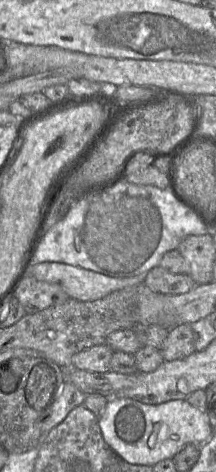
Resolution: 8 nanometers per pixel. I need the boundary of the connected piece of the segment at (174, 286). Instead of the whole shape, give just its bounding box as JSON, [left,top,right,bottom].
[144,266,197,295]

